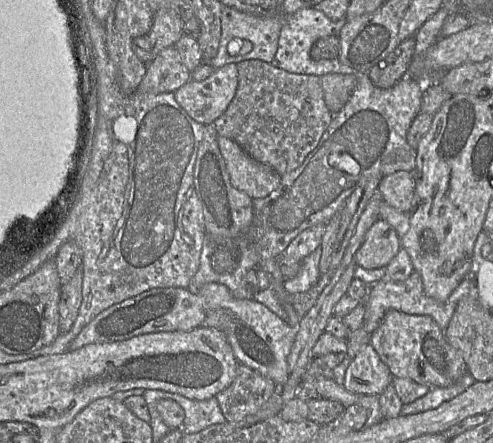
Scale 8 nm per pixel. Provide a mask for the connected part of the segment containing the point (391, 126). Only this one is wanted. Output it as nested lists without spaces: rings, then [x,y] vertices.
[[[368,74],[358,75],[356,87],[344,106],[323,133],[318,145],[307,155],[297,169],[281,176],[277,189],[264,198],[253,199],[253,220],[248,231],[236,237],[207,236],[202,247],[200,265],[193,277],[191,291],[215,282],[226,286],[237,299],[254,298],[247,285],[247,272],[262,259],[279,257],[290,242],[305,229],[327,224],[343,208],[346,200],[363,182],[373,176],[387,176],[397,171],[416,170],[417,151],[407,142],[406,135],[413,120],[420,113],[424,82],[403,76],[393,87],[381,89],[373,85]]]

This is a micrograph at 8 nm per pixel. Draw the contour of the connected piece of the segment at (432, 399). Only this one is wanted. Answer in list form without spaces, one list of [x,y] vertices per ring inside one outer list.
[[[464,374],[457,382],[448,387],[432,388],[427,394],[416,399],[415,401],[404,404],[401,408],[400,415],[413,415],[439,407],[442,403],[453,399],[472,384],[476,380],[471,374]]]

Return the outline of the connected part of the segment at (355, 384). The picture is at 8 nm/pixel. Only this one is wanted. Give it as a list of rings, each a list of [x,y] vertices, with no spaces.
[[[369,343],[355,355],[346,369],[343,387],[359,395],[380,396],[392,378],[388,366]]]

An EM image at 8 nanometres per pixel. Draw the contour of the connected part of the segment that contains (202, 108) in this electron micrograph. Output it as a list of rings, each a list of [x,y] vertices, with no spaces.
[[[227,64],[214,69],[213,73],[202,81],[189,80],[183,86],[178,88],[174,94],[178,104],[195,121],[207,125],[212,124],[228,108],[229,104],[236,95],[238,86],[237,64]]]

